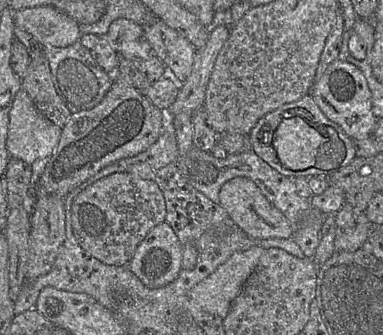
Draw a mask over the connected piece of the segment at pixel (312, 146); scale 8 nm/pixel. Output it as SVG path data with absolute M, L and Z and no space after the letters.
M299 116L284 118L277 127L272 145L284 167L299 171L311 167L325 137Z

